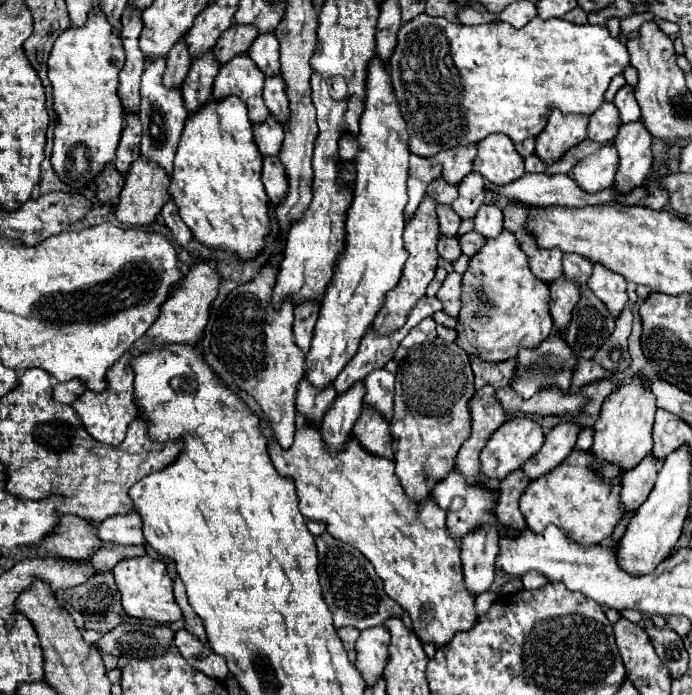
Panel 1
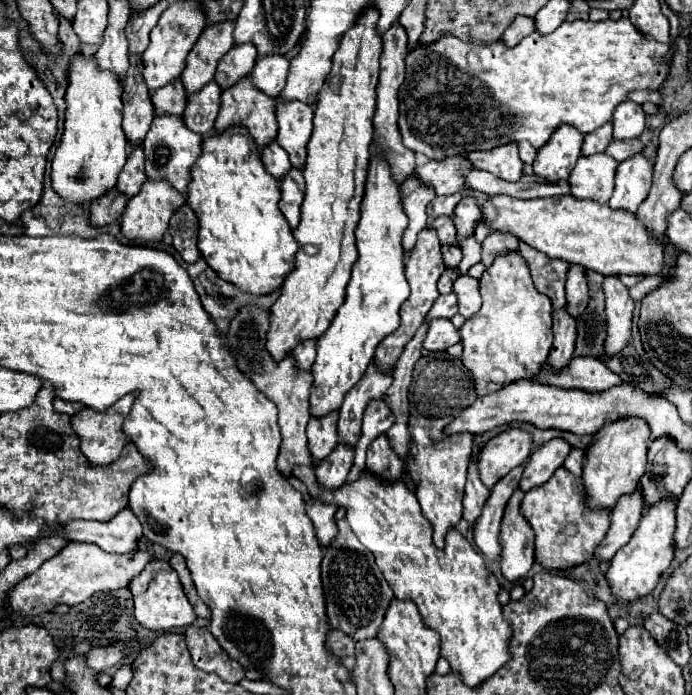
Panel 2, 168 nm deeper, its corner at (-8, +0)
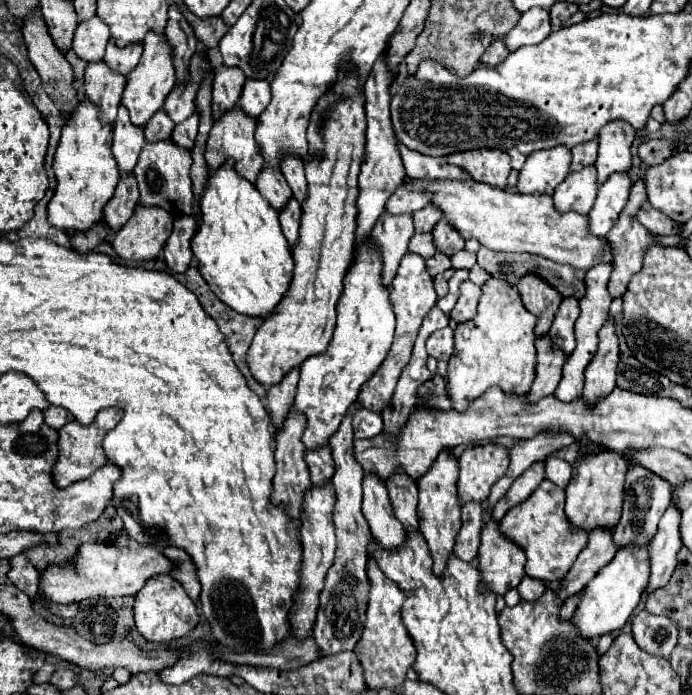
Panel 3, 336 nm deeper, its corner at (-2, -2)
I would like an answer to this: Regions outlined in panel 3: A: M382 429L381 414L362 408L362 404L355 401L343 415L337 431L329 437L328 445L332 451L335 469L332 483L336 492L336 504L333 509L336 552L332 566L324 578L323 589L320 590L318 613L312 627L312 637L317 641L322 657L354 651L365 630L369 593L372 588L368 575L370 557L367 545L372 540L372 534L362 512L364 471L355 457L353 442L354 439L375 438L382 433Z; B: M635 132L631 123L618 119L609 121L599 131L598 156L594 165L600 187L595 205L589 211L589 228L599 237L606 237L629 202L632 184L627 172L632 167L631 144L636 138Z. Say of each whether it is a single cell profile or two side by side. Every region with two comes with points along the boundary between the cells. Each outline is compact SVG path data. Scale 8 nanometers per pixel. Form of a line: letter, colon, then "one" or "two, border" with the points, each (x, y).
A: two, border (361, 406), (352, 416), (351, 424), (354, 438)
B: two, border (626, 173), (615, 171), (600, 185)

